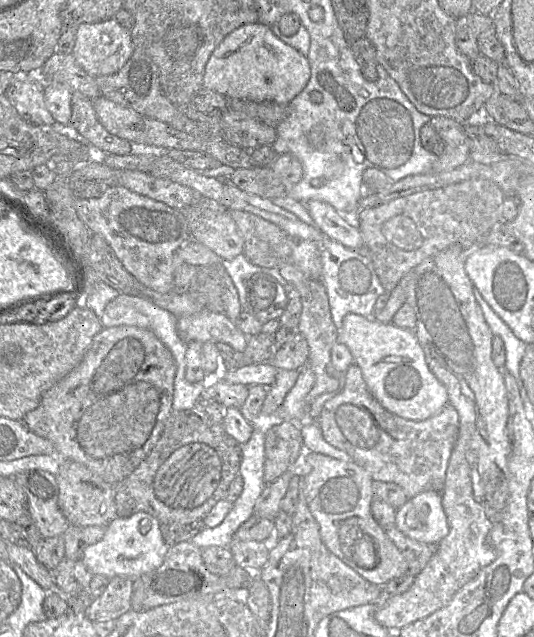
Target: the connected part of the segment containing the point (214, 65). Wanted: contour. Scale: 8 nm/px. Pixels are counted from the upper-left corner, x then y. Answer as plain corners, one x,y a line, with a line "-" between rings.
262,23
246,24
227,35
211,54
202,88
229,99
288,105
307,85
311,69
306,56
281,41

